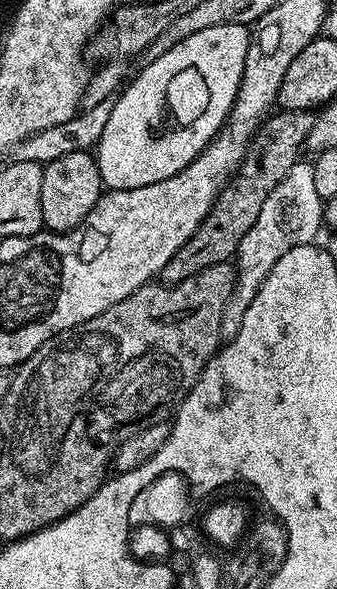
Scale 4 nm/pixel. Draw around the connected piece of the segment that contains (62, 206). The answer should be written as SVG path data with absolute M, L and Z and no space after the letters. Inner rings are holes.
M90 151L64 153L56 161L42 168L40 185L40 209L42 226L47 231L71 231L76 229L92 213L96 201L104 193L104 184L100 177L97 158Z

